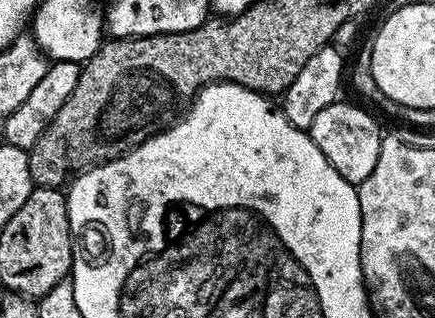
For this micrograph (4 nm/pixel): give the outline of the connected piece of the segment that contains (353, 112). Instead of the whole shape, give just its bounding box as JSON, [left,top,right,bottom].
[309,101,383,185]

